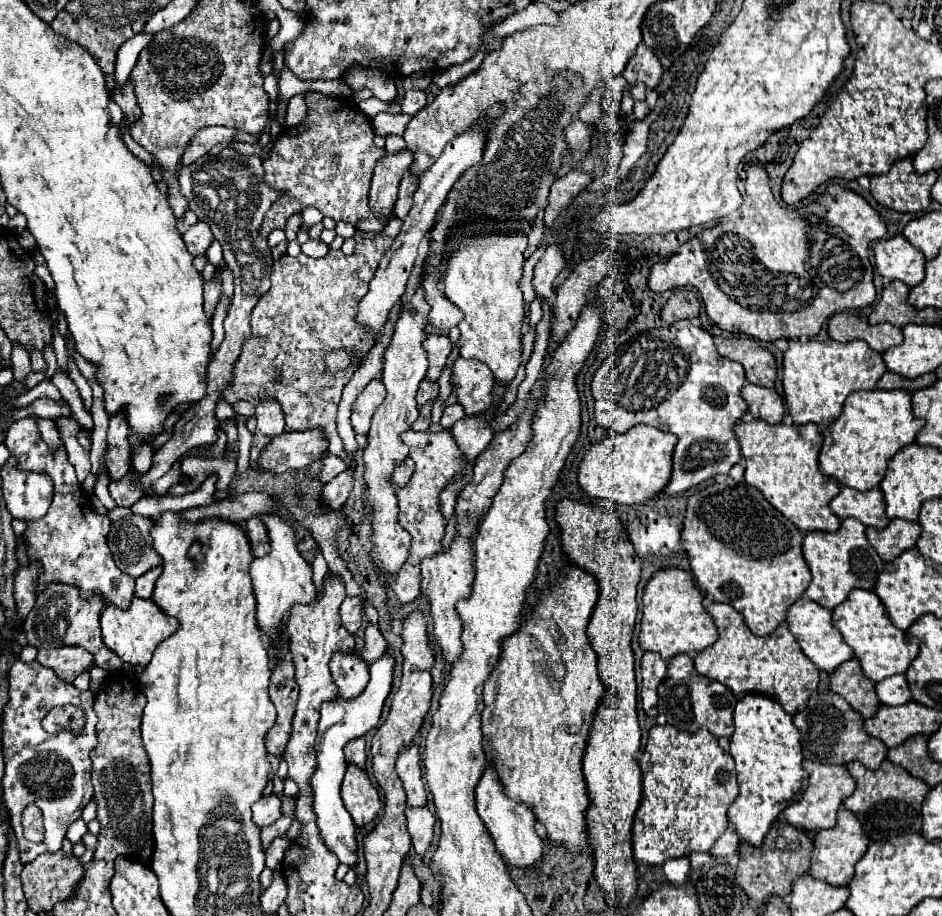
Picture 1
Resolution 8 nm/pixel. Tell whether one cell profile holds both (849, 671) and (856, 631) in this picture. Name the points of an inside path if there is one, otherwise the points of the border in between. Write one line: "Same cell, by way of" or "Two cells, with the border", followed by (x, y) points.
Two cells, with the border (853, 657), (856, 657), (860, 661), (860, 666), (862, 667), (864, 676), (866, 676), (866, 678), (869, 678), (870, 680), (873, 680), (875, 683)

